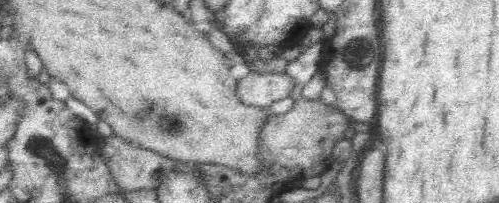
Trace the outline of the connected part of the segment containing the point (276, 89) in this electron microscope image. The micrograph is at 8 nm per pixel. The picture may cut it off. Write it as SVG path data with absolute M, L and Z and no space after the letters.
M249 72L245 78L237 84L237 98L249 106L265 108L271 106L276 100L290 97L293 91L293 81L286 72L275 74L274 72Z

